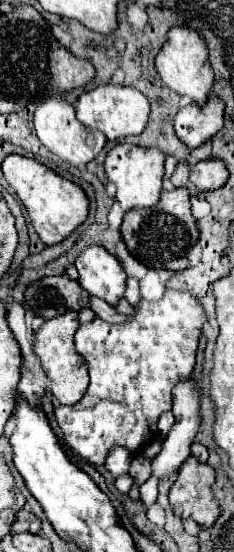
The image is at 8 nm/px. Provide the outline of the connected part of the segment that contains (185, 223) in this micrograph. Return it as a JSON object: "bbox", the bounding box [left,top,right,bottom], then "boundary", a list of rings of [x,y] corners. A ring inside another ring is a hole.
{"bbox":[121,189,199,271],"boundary":[[[173,189],[163,191],[161,201],[149,209],[133,209],[123,217],[121,237],[129,253],[149,269],[167,269],[183,271],[189,267],[187,253],[199,241],[199,225],[191,215],[189,191]]]}

